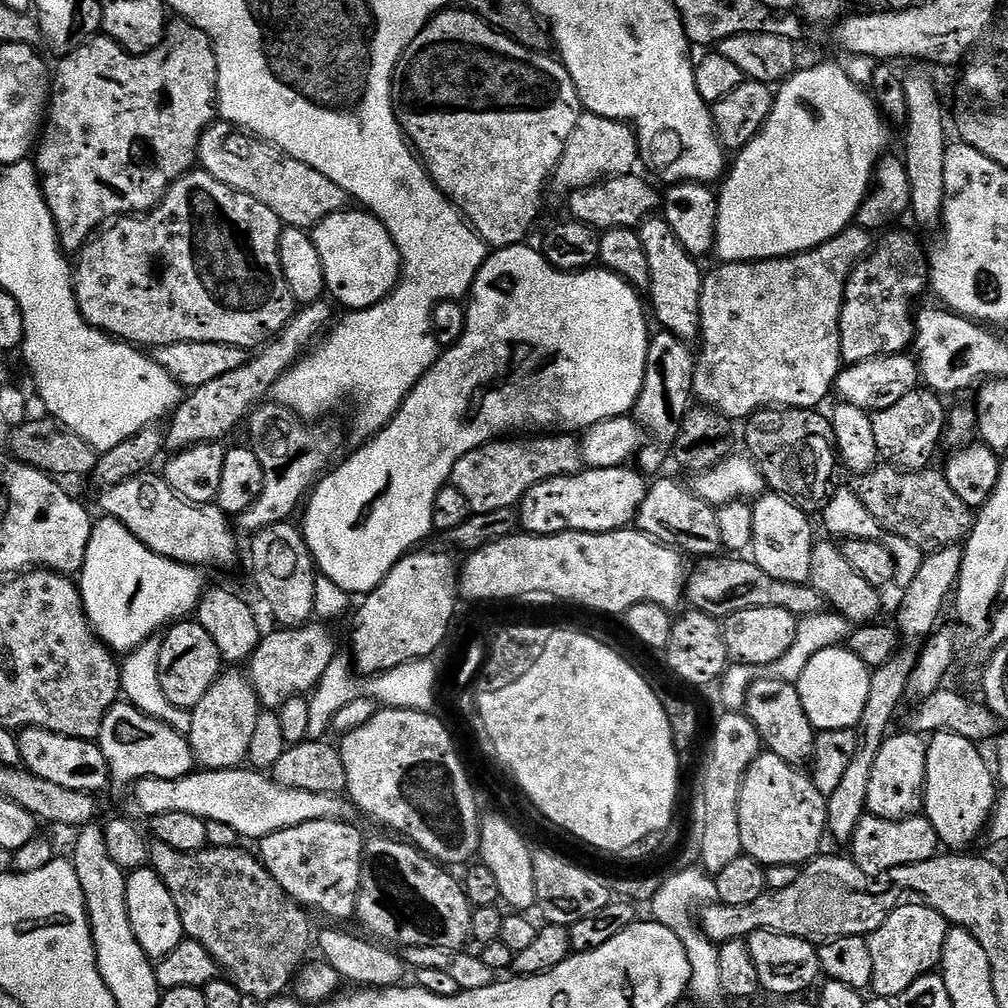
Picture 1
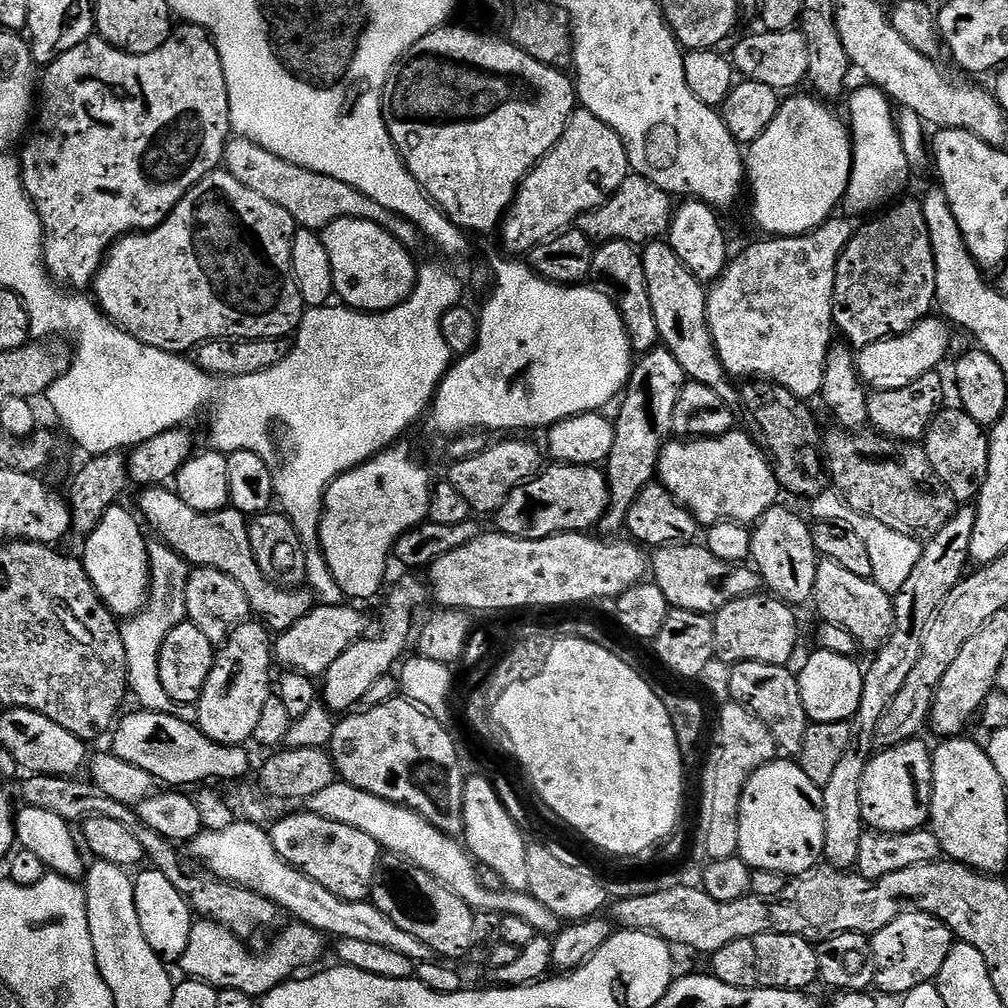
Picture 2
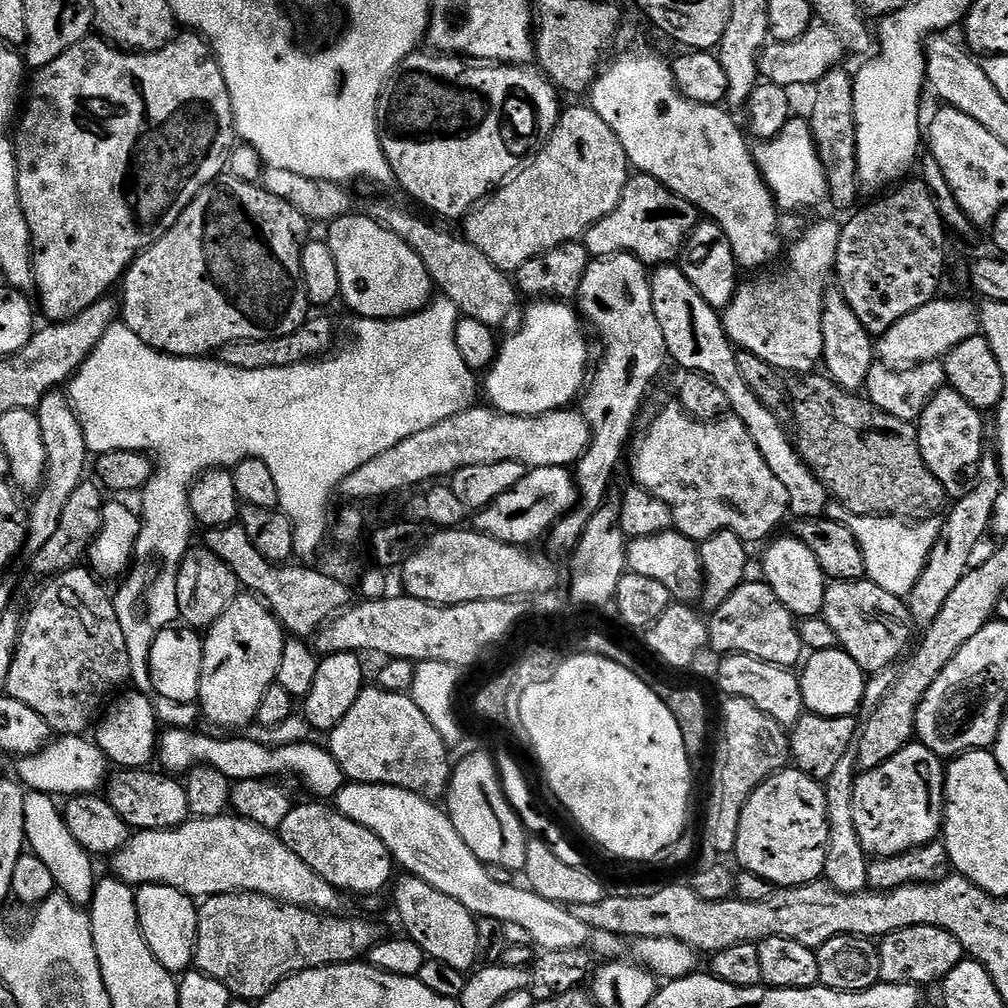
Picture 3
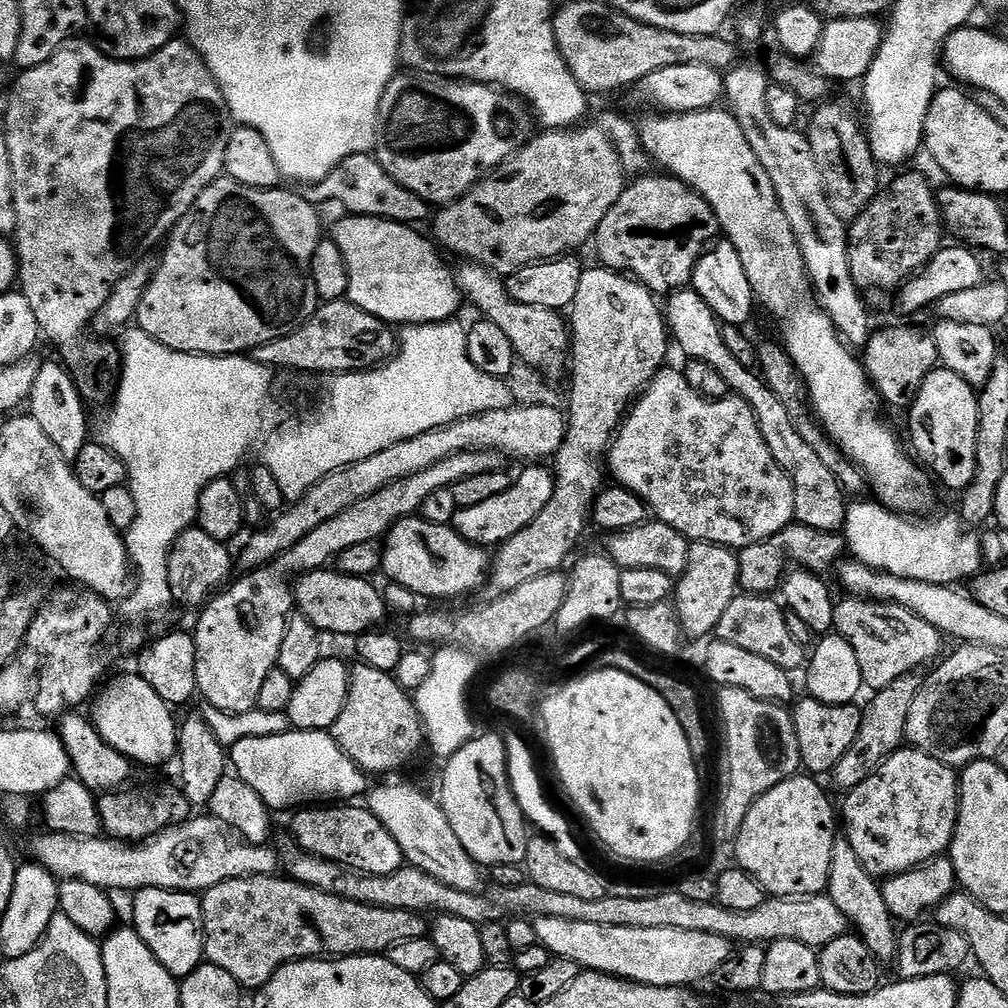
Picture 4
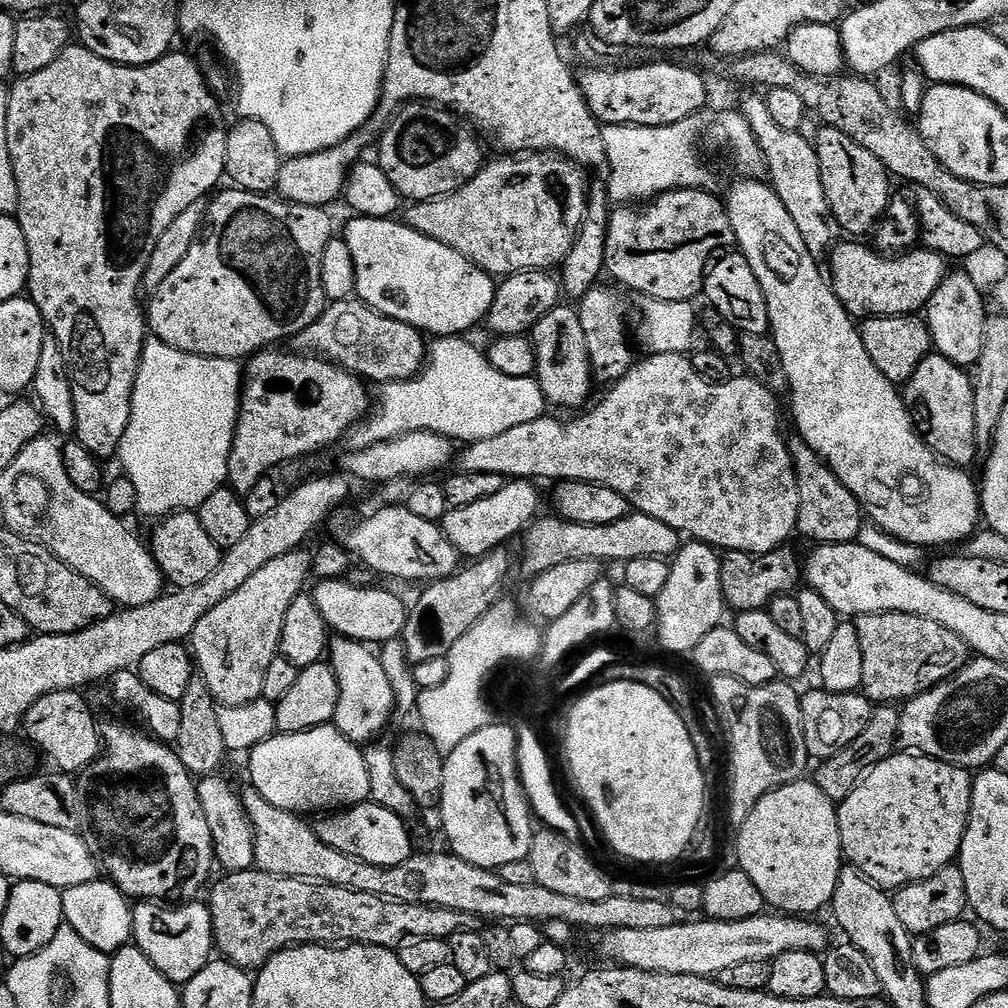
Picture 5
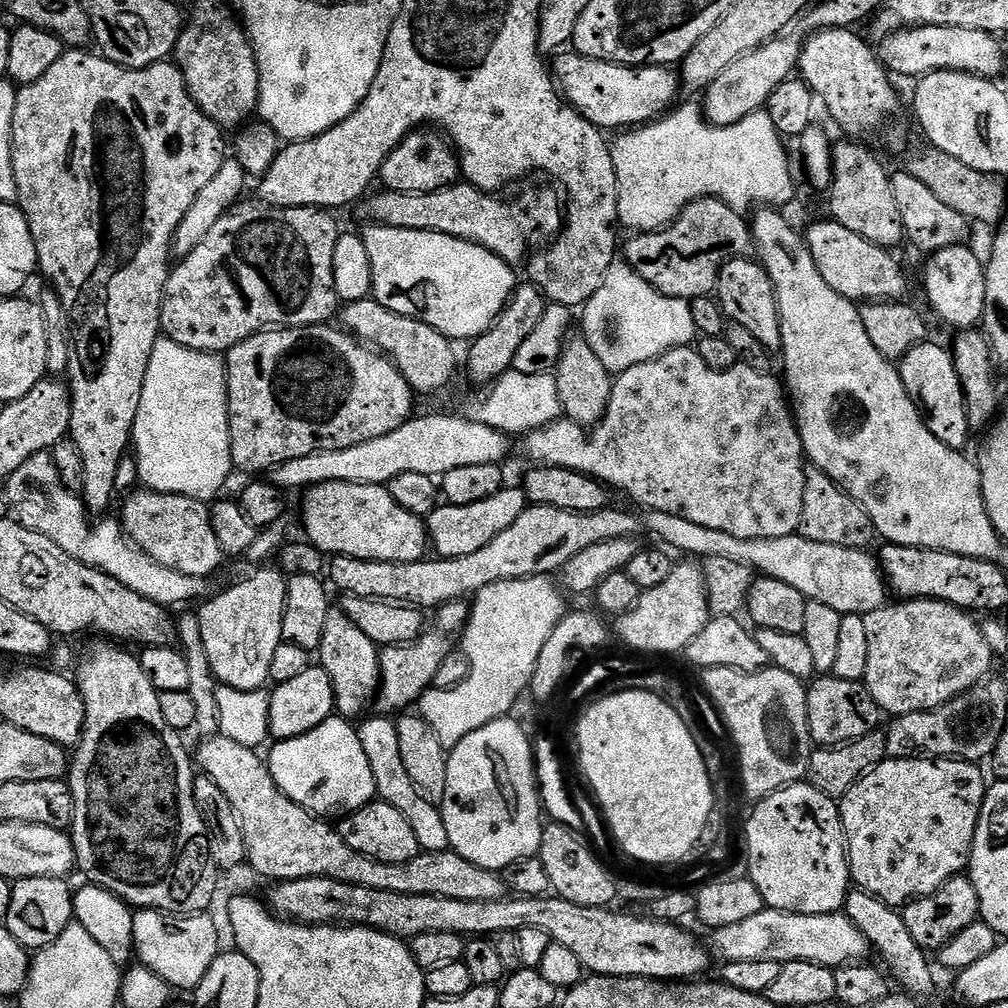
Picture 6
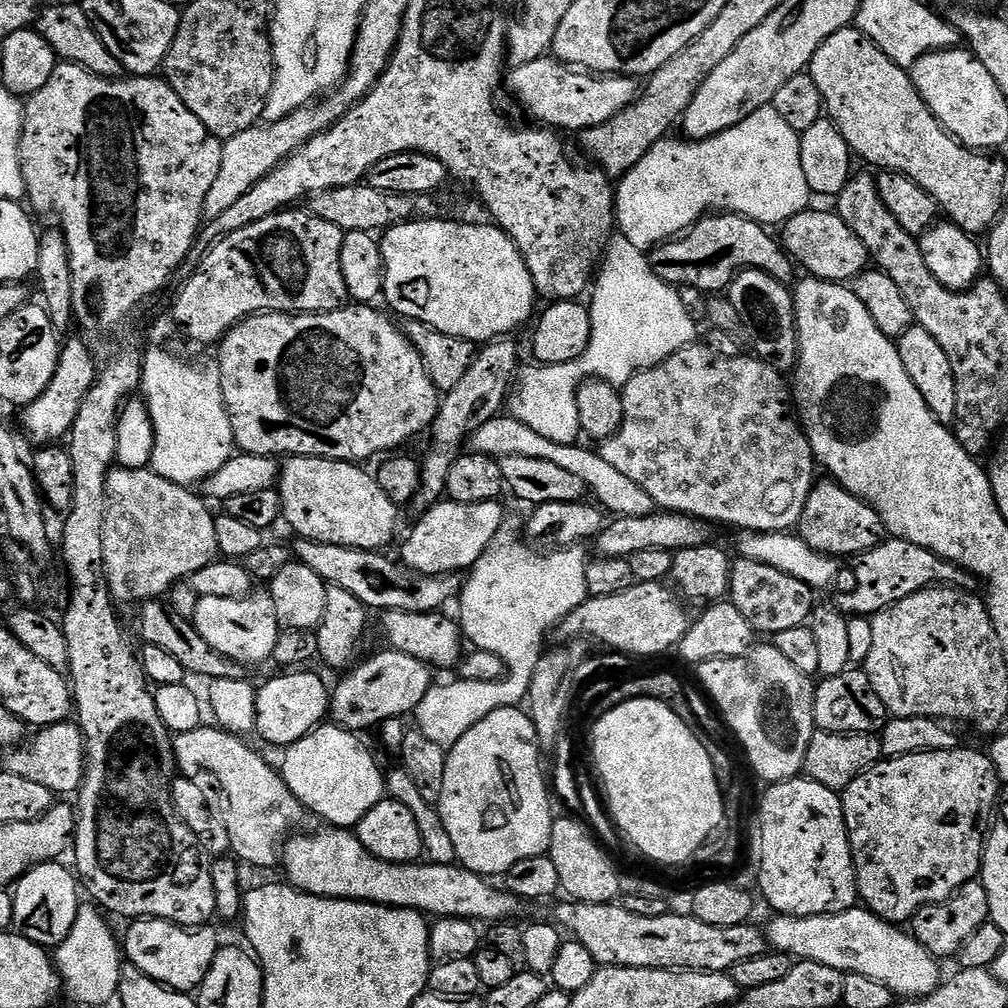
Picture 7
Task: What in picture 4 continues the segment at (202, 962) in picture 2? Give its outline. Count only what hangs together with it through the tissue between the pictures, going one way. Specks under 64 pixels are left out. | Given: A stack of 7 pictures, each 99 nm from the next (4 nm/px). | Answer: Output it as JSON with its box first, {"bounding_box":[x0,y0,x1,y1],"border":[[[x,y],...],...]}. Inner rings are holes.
{"bounding_box":[200,874,430,990],"border":[[[280,874],[247,876],[220,882],[203,893],[200,905],[204,919],[205,961],[226,970],[226,974],[237,980],[244,990],[264,988],[266,982],[274,978],[276,971],[295,960],[384,954],[402,942],[410,942],[410,938],[422,938],[430,932],[429,921],[421,913],[350,902]]]}

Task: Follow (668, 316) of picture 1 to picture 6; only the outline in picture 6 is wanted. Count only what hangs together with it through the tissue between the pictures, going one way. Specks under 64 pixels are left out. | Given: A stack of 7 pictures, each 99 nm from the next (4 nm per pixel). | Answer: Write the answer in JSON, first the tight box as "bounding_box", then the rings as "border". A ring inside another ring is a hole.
{"bounding_box":[798,463,876,549],"border":[[[809,463],[804,469],[802,518],[798,534],[810,542],[867,549],[868,543],[876,536],[876,527],[858,501],[850,498],[850,494],[846,494],[822,469]]]}

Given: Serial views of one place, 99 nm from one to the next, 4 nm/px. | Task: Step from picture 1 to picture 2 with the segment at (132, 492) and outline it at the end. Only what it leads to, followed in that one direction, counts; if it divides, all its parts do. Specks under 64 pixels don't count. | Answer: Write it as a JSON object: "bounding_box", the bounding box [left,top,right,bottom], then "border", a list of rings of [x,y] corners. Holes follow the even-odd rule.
{"bounding_box":[139,487,314,634],"border":[[[171,487],[139,489],[140,512],[143,523],[157,532],[159,539],[178,553],[190,566],[222,570],[222,574],[230,574],[242,591],[246,594],[246,602],[250,602],[253,613],[259,623],[269,633],[279,634],[290,630],[298,618],[306,615],[314,606],[314,599],[304,586],[284,587],[271,581],[259,569],[251,552],[250,537],[247,533],[249,517],[243,516],[234,507],[226,507],[217,512],[199,512],[190,510],[182,498],[178,498]]]}

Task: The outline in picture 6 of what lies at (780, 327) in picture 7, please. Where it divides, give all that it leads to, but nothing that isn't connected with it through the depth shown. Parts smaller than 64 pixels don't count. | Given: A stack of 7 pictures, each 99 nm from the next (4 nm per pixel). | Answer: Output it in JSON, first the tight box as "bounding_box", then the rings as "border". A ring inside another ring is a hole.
{"bounding_box":[714,258,782,350],"border":[[[752,258],[726,262],[723,270],[720,271],[714,296],[720,301],[720,308],[731,323],[746,326],[746,330],[750,330],[750,334],[754,334],[754,338],[758,338],[758,342],[762,342],[764,348],[769,350],[780,348],[782,330],[776,291],[772,288],[763,264]]]}

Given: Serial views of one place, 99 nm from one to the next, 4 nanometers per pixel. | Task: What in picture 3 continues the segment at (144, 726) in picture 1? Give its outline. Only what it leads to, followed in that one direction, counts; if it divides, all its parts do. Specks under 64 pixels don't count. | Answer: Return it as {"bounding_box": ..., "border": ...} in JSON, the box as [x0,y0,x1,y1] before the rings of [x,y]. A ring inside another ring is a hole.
{"bounding_box":[158,728,346,798],"border":[[[168,728],[158,740],[158,760],[172,774],[187,773],[189,770],[203,766],[221,771],[231,782],[238,780],[262,780],[279,777],[279,772],[293,772],[296,776],[308,780],[308,788],[316,798],[334,798],[338,790],[344,787],[346,777],[338,762],[332,757],[327,747],[305,742],[286,745],[281,748],[267,748],[247,738],[241,740],[215,740],[212,736],[203,736],[197,730],[186,728]]]}

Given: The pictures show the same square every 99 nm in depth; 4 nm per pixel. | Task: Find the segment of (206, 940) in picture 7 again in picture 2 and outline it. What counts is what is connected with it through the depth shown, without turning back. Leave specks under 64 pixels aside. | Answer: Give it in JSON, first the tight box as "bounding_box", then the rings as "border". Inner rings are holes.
{"bounding_box":[134,867,194,966],"border":[[[153,867],[147,871],[137,871],[134,876],[134,903],[137,906],[139,925],[154,954],[166,965],[172,966],[180,961],[182,954],[186,954],[194,913],[186,897],[178,891],[174,882],[170,882],[170,878],[166,878],[166,874]]]}

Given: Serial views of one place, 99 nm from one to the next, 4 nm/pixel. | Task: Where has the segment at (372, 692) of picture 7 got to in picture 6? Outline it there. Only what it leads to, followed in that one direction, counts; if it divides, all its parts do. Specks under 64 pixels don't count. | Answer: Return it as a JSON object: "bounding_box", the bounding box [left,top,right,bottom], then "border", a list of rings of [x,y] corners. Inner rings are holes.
{"bounding_box":[374,599,470,714],"border":[[[463,599],[455,600],[449,604],[443,604],[440,608],[435,609],[436,616],[416,637],[415,641],[410,644],[389,644],[380,648],[380,675],[382,683],[374,696],[374,704],[376,704],[381,713],[384,714],[400,714],[417,703],[420,697],[434,685],[434,674],[438,674],[439,667],[442,666],[442,661],[461,643],[464,628],[468,624],[468,614],[470,608]]]}

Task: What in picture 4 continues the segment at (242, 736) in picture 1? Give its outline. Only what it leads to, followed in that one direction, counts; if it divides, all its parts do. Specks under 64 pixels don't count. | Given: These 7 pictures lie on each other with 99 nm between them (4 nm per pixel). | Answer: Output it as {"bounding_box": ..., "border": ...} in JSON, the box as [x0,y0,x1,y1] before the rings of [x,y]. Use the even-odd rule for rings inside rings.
{"bounding_box":[194,450,506,713],"border":[[[470,450],[450,454],[450,458],[442,458],[442,462],[434,462],[434,466],[426,470],[418,470],[418,474],[402,478],[378,490],[378,494],[370,494],[370,498],[362,498],[362,502],[354,502],[350,510],[342,510],[338,518],[330,518],[330,522],[322,522],[318,530],[310,530],[302,542],[290,546],[290,550],[271,564],[249,571],[237,584],[229,583],[223,591],[213,595],[203,605],[200,621],[194,627],[196,690],[201,697],[205,696],[207,706],[226,713],[248,712],[256,708],[262,681],[276,667],[282,650],[282,634],[286,634],[288,618],[294,612],[294,588],[290,583],[293,578],[331,565],[346,546],[358,546],[361,542],[376,542],[387,537],[395,524],[417,515],[422,502],[426,502],[430,494],[451,489],[462,482],[462,478],[505,471],[504,463],[506,457],[502,452]]]}

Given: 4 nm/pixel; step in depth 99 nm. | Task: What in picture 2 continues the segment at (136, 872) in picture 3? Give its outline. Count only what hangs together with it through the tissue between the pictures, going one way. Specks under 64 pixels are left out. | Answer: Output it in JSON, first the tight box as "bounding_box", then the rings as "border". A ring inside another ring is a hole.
{"bounding_box":[190,822,434,962],"border":[[[235,822],[221,832],[202,830],[190,842],[192,848],[191,859],[197,865],[215,874],[219,880],[228,884],[237,884],[240,888],[249,888],[262,894],[270,902],[274,902],[277,909],[289,912],[289,917],[295,918],[301,924],[308,924],[317,928],[325,937],[357,940],[358,942],[374,942],[374,946],[386,946],[398,954],[410,958],[413,962],[428,962],[434,953],[426,942],[418,942],[414,934],[406,934],[402,926],[394,926],[382,910],[368,900],[349,902],[330,894],[326,886],[318,886],[306,874],[302,874],[294,866],[290,866],[274,850],[269,829],[251,822]]]}

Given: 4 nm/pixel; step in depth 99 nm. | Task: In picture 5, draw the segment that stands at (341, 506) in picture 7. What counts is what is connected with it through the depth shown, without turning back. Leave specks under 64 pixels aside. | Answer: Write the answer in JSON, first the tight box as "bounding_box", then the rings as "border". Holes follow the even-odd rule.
{"bounding_box":[346,506,462,582],"border":[[[380,506],[377,509],[373,516],[361,522],[360,528],[348,532],[346,547],[359,563],[361,560],[378,575],[389,576],[392,580],[435,582],[458,571],[462,557],[437,521],[410,514],[407,506]]]}

